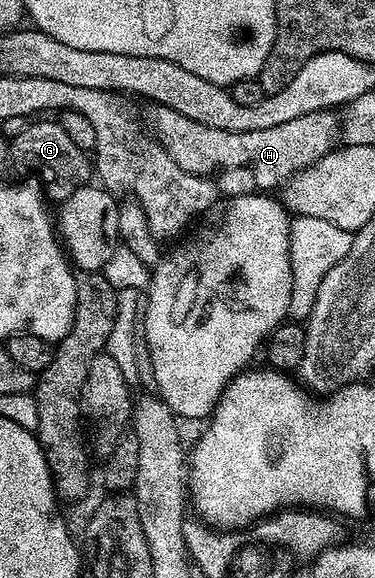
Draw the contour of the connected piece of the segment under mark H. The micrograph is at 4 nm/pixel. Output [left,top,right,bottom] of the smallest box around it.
[150,105,340,197]

